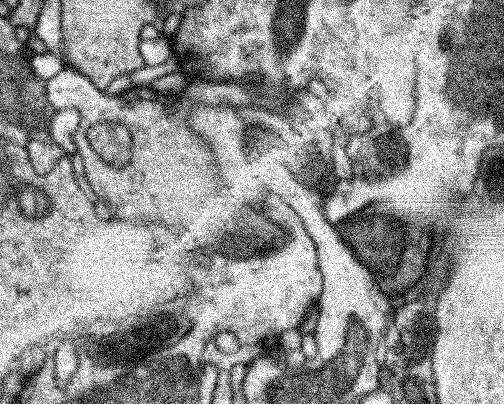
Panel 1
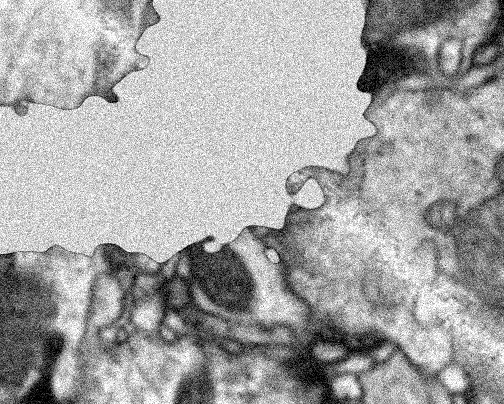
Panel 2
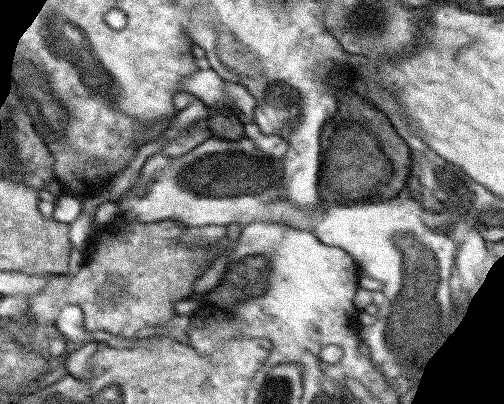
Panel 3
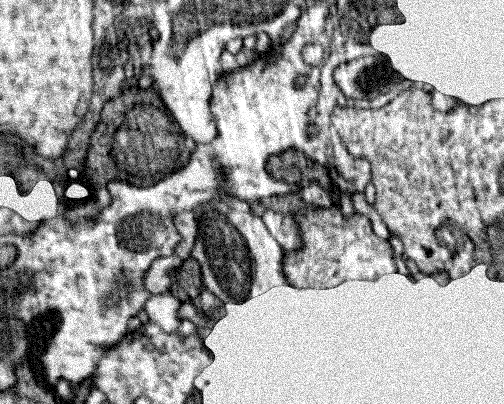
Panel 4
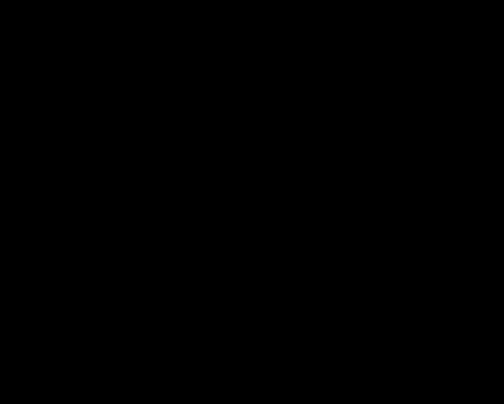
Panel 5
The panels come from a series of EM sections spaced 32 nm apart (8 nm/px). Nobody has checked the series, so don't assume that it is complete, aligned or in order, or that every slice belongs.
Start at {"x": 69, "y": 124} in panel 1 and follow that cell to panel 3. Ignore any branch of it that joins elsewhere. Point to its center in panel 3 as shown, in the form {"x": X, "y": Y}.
{"x": 70, "y": 320}

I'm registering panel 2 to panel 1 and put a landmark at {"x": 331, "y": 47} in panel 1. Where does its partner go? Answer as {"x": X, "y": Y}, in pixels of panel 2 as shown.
{"x": 151, "y": 368}

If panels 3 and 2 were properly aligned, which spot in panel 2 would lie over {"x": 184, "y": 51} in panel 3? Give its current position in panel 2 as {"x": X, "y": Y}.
{"x": 128, "y": 349}

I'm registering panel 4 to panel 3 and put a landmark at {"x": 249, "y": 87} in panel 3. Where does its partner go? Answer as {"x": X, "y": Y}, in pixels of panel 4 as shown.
{"x": 142, "y": 266}

